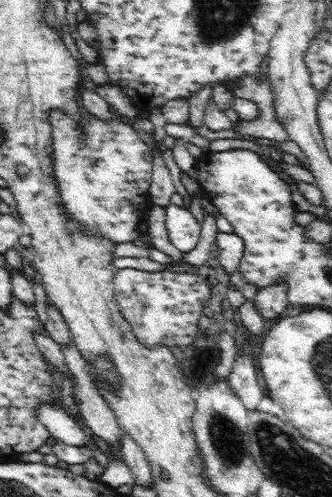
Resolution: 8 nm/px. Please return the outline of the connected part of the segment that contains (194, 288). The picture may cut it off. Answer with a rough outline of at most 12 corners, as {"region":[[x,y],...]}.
{"region":[[116,270],[114,294],[139,341],[200,336],[210,286],[198,273]]}

